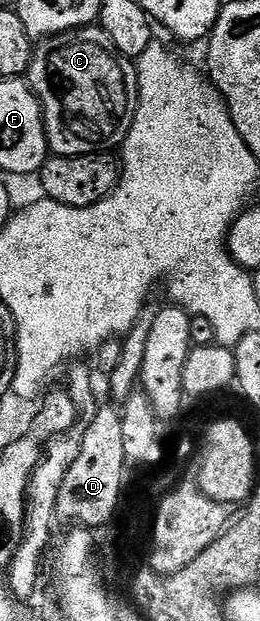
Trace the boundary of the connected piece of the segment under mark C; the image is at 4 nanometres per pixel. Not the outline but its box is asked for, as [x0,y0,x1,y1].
[27,27,137,156]

